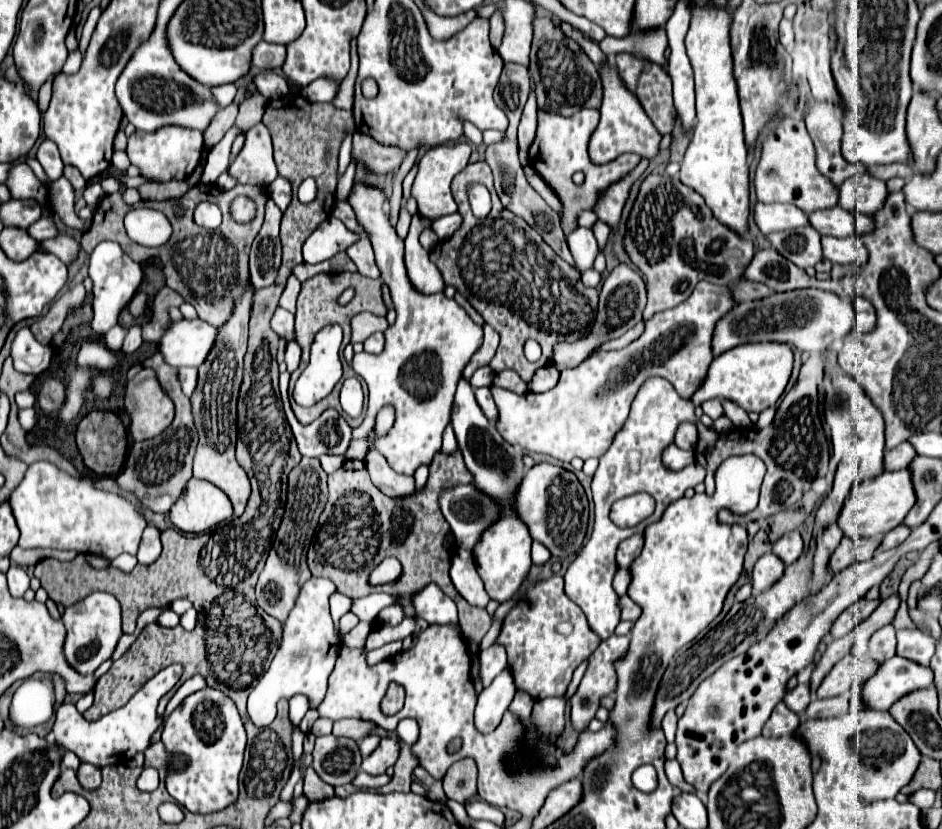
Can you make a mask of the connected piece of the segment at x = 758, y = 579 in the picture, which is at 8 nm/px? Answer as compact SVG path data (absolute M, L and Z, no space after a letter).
M768 552L766 556L760 556L754 564L752 570L752 588L758 592L768 590L772 584L776 584L784 574L784 564L782 560L778 560L778 556L774 556L772 552Z

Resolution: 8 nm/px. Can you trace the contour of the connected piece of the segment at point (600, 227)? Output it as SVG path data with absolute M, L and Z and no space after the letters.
M598 220L598 222L592 226L592 232L594 232L594 236L596 236L598 244L600 244L600 250L602 250L602 248L604 248L604 244L606 244L606 240L608 240L610 228L608 228L602 220Z

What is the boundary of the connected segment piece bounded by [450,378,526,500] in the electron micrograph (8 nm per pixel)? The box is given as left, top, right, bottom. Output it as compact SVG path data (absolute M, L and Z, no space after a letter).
M466 378L458 380L452 414L450 414L450 424L456 432L456 440L464 454L466 466L474 474L474 486L498 500L510 500L510 496L516 492L516 488L526 472L524 462L522 462L522 452L518 452L512 444L506 444L506 440L502 440L502 436L498 436L496 426L490 424L490 420L478 408L478 402L474 400L474 390Z

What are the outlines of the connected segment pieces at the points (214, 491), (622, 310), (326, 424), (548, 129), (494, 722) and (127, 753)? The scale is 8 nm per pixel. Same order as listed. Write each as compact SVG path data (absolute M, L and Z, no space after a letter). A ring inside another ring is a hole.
M190 478L182 496L172 504L168 520L186 534L200 534L222 520L232 518L228 496L214 484Z
M618 264L610 276L602 282L600 288L600 302L598 302L598 312L596 312L596 322L594 328L576 342L562 342L554 344L554 360L578 360L584 362L588 356L592 356L594 350L598 350L604 342L620 338L624 332L628 332L634 324L642 320L642 310L646 306L646 284L638 276L638 272L628 266L628 264Z
M282 362L280 364L280 398L282 398L284 414L296 438L300 454L314 456L314 458L322 454L344 454L352 440L352 428L348 426L348 422L334 408L328 408L328 412L324 412L312 424L308 426L298 424L292 410L288 410L288 380L290 380L290 372Z
M544 110L538 112L538 132L536 132L536 138L530 146L530 164L544 178L544 182L558 194L564 214L572 214L572 208L590 210L594 206L598 194L602 190L606 190L610 184L614 184L616 180L620 180L640 160L640 156L622 154L622 156L618 156L616 160L612 160L608 164L596 166L596 164L590 162L588 154L584 154L584 152L586 150L574 140L572 118L564 118L564 116L558 116L558 114L548 114ZM574 172L584 172L586 180L584 180L582 186L576 186L572 182Z
M506 668L478 696L478 704L476 704L476 712L474 712L476 730L482 732L482 734L492 732L500 724L502 714L506 712L506 708L512 702L514 694L516 694L516 686L514 686L510 668Z
M148 682L138 690L126 706L102 716L96 722L88 722L76 710L74 704L62 704L56 712L52 736L58 748L70 750L80 758L80 764L94 764L104 768L108 764L126 764L136 752L144 752L150 746L150 736L158 728L160 718L148 708Z

